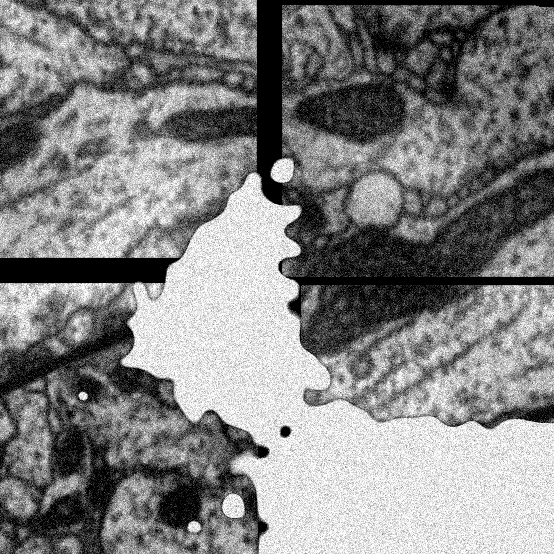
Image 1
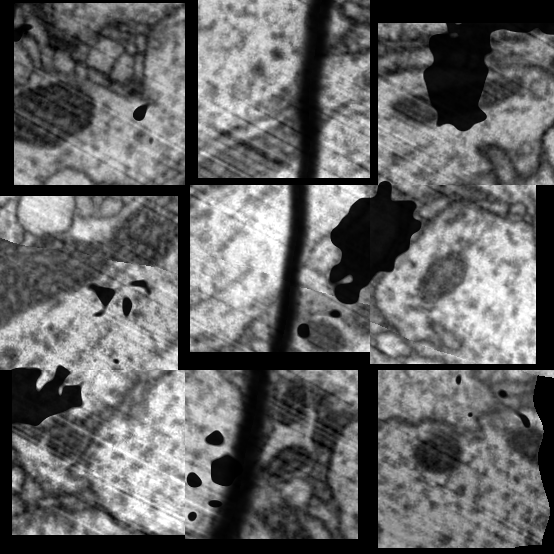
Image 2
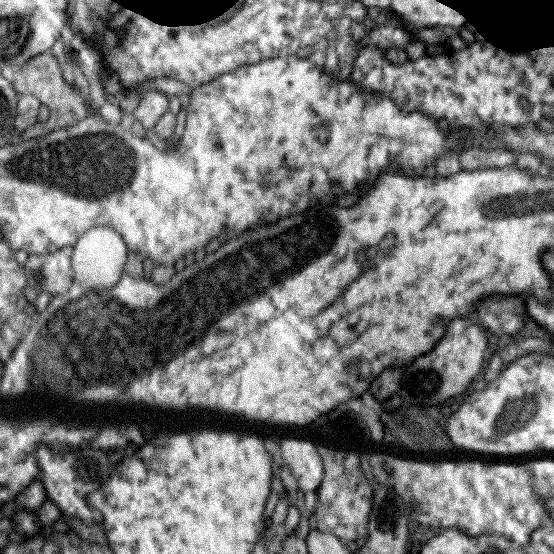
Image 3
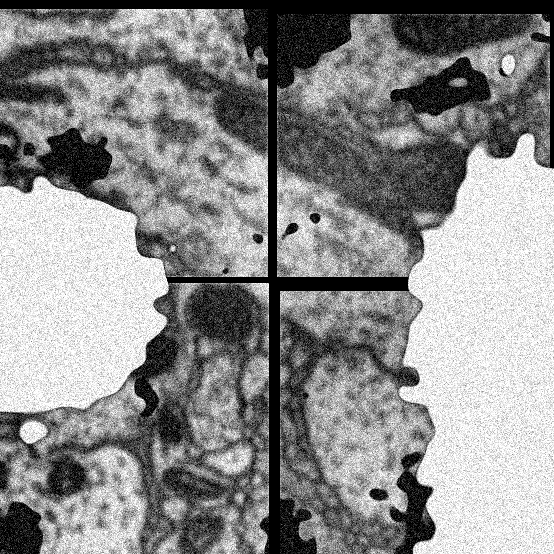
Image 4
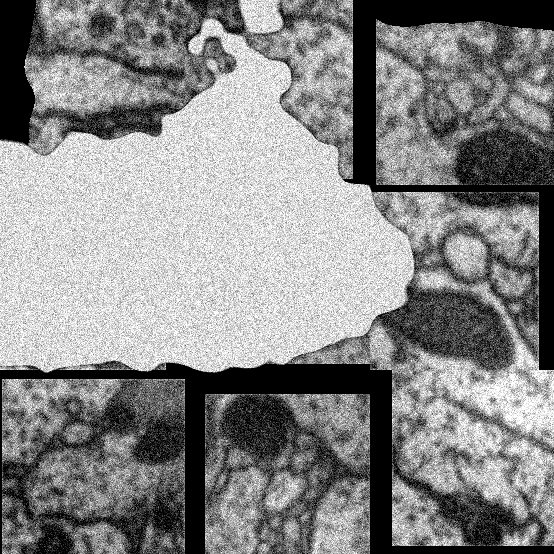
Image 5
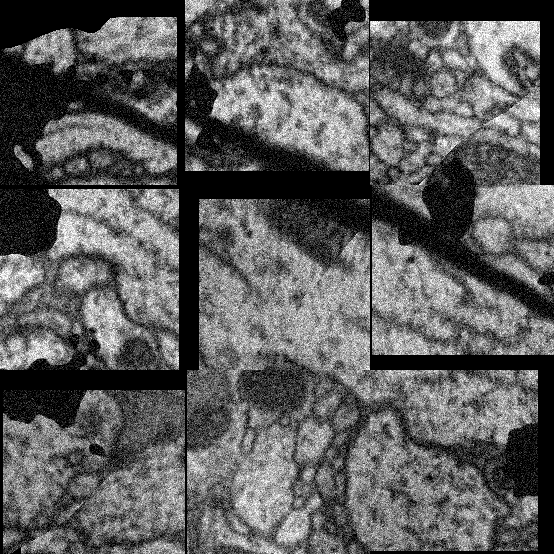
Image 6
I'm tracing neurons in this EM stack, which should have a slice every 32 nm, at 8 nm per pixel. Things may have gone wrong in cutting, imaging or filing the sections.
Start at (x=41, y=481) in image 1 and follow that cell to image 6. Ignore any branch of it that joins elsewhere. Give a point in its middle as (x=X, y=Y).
(x=261, y=493)

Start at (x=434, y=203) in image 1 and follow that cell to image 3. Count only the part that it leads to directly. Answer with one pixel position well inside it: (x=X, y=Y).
(x=160, y=274)

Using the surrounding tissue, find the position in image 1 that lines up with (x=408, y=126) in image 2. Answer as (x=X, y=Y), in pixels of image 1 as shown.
(x=178, y=141)

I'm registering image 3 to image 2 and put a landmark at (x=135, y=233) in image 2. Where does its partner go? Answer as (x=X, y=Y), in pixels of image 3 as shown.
(x=180, y=306)

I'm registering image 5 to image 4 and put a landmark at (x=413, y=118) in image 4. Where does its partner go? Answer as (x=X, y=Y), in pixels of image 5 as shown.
(x=442, y=262)

